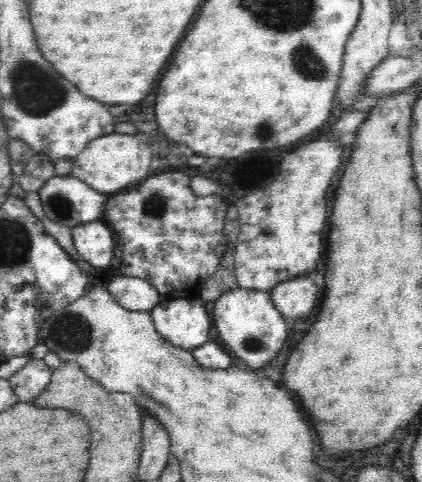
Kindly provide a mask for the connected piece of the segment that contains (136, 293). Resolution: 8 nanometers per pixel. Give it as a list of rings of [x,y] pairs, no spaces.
[[[120,275],[108,283],[108,289],[130,311],[151,311],[163,300],[152,280]]]

